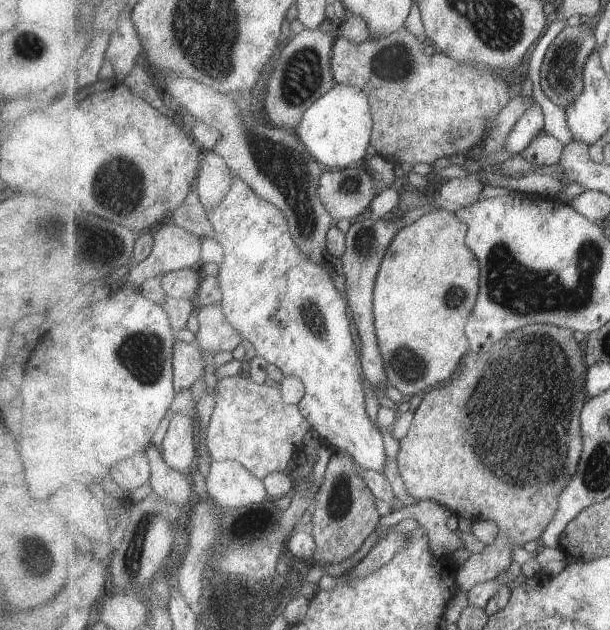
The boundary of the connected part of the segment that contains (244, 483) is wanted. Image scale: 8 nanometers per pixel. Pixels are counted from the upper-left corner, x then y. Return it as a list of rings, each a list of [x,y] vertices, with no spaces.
[[[227,460],[211,461],[210,465],[205,481],[206,491],[223,508],[260,504],[270,496],[263,479],[252,474],[244,464]]]

